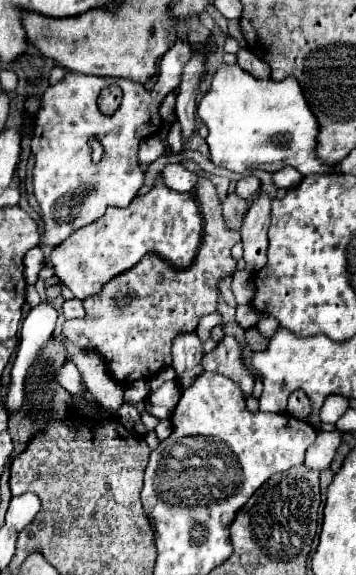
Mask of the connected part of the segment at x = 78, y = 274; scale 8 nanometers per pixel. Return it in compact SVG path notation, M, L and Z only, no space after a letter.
M162 174L156 176L154 186L150 188L148 194L136 196L130 206L126 208L108 208L102 218L96 222L76 230L70 238L66 238L60 246L56 246L50 252L50 264L54 266L56 276L72 290L72 294L80 300L86 296L98 294L98 290L114 278L118 272L130 270L140 262L142 256L146 254L156 254L164 260L168 260L176 268L188 268L194 262L194 256L202 244L202 232L204 232L204 220L200 214L200 206L196 202L196 196L192 192L176 192L164 184Z

